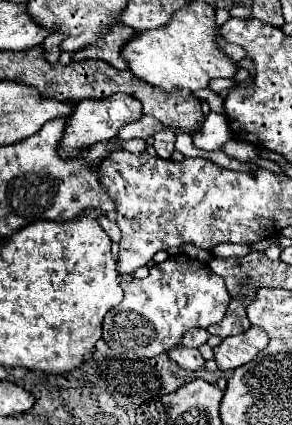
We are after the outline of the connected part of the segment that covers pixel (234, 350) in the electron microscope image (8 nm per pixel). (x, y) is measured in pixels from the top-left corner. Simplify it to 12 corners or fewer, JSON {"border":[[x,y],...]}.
{"border":[[260,327],[214,347],[218,369],[252,361],[268,343]]}

